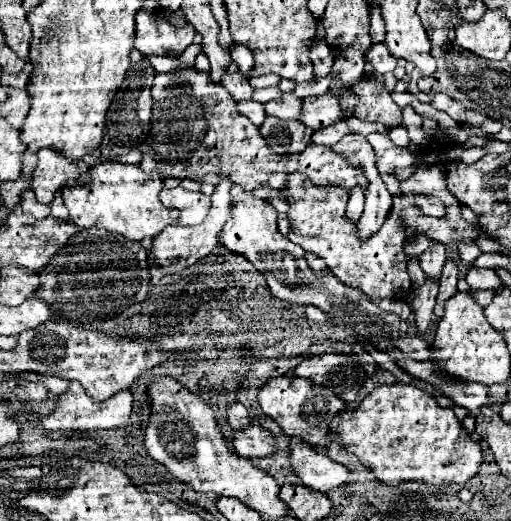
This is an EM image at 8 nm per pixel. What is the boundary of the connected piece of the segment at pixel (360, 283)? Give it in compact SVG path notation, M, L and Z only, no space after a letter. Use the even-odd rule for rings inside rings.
M440 166L432 168L418 168L416 174L412 174L408 180L402 182L402 196L394 198L394 206L390 212L390 218L386 218L386 224L380 228L380 232L370 240L358 240L354 234L354 224L346 218L344 210L348 204L348 190L338 186L316 186L312 180L304 174L288 174L282 188L286 192L286 200L290 204L290 210L286 214L280 214L280 218L286 218L290 224L288 238L302 246L306 252L312 252L320 256L328 270L346 286L358 288L368 296L380 296L380 298L404 298L410 292L410 276L406 272L408 258L402 250L402 244L410 236L424 234L432 240L442 240L442 244L460 244L462 236L470 234L470 242L478 238L478 230L472 228L460 214L460 202L448 192L446 178ZM426 194L426 196L438 196L446 204L446 220L434 220L428 216L422 216L418 208L414 208L414 196Z

